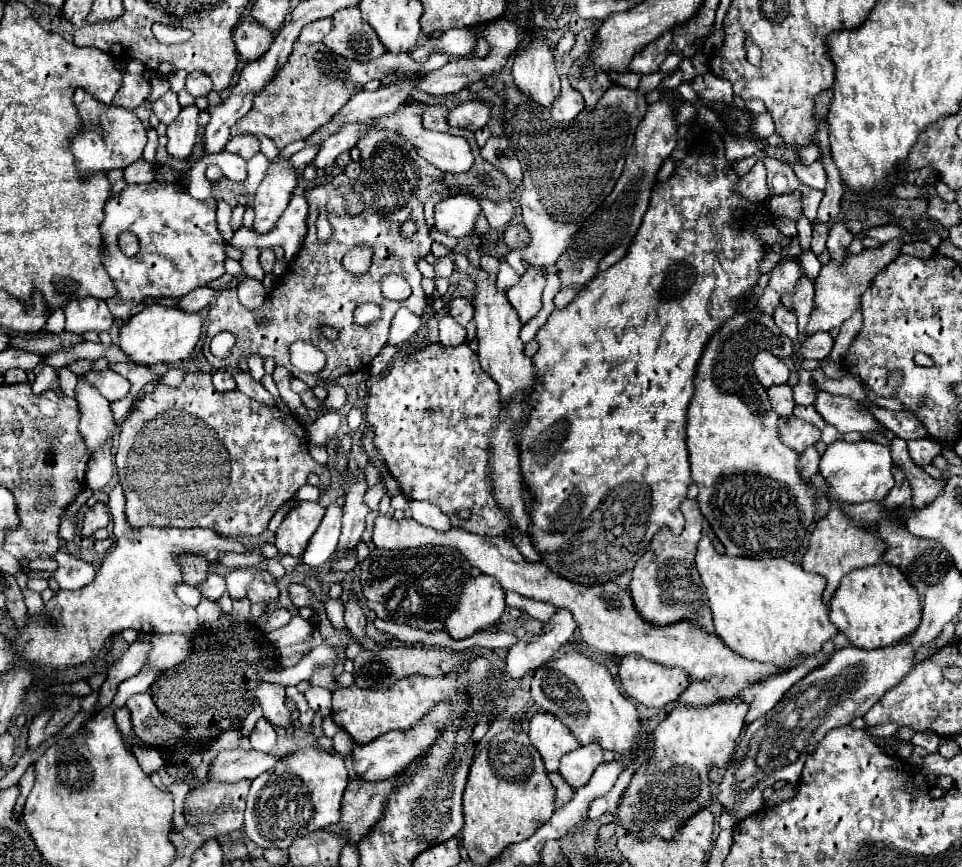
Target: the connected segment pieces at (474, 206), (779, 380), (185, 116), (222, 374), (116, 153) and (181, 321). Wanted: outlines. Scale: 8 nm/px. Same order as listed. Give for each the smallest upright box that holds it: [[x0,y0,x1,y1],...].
[[434,196,482,238],[754,352,790,388],[166,106,198,158],[214,370,236,392],[72,88,146,174],[120,306,204,366]]

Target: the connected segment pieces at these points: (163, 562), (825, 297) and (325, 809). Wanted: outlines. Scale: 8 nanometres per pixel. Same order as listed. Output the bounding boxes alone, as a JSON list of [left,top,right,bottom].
[[12,486,248,672],[810,238,902,334],[244,748,348,848]]

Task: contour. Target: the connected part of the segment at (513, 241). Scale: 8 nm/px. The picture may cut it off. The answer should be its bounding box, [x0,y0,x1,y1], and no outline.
[502,224,530,250]

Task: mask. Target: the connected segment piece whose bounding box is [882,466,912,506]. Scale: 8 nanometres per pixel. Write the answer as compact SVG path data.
M894 466L894 488L888 492L888 496L882 500L884 506L906 506L912 498L912 492L910 492L910 484L906 482L906 476L900 468Z

